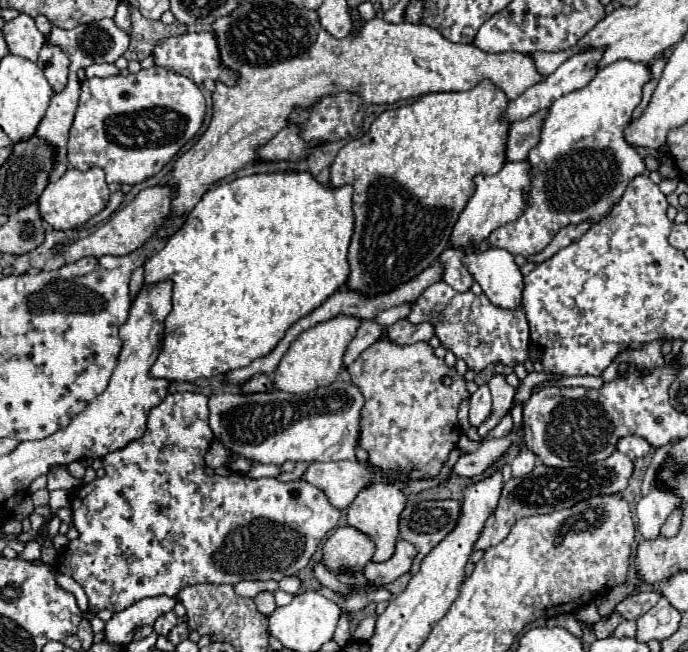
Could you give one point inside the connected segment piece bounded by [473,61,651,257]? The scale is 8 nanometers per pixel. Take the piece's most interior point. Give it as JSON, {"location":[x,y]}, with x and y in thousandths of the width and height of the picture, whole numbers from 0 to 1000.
{"location":[843,258]}

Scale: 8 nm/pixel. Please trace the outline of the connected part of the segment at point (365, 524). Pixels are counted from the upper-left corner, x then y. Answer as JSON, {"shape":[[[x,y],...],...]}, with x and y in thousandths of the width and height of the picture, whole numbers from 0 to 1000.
{"shape":[[[542,738],[531,750],[522,753],[516,768],[504,781],[504,802],[510,808],[519,808],[531,821],[536,821],[548,833],[548,845],[542,851],[542,860],[560,860],[571,851],[574,845],[574,830],[580,821],[580,790],[589,778],[592,759],[580,747],[565,747],[563,741]]]}

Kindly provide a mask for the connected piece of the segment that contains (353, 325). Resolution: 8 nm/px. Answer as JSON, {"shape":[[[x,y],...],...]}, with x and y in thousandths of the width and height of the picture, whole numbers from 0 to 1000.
{"shape":[[[490,483],[490,489],[478,489],[478,495],[464,495],[461,502],[452,502],[449,508],[440,508],[435,520],[423,526],[417,541],[411,544],[403,569],[397,572],[397,590],[406,600],[417,603],[449,603],[464,594],[475,594],[490,581],[490,572],[499,563],[499,544],[510,520],[516,517],[522,505],[522,489]]]}

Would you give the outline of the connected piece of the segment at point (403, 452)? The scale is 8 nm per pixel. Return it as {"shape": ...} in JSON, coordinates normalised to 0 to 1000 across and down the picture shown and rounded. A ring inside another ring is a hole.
{"shape":[[[554,514],[533,532],[504,569],[513,590],[522,594],[531,609],[522,686],[536,695],[536,707],[589,735],[632,732],[670,670],[664,624],[682,609],[676,578],[667,575],[661,563],[650,563],[624,526],[577,529],[563,520],[563,514]],[[647,575],[658,578],[656,594],[644,590]]]}

